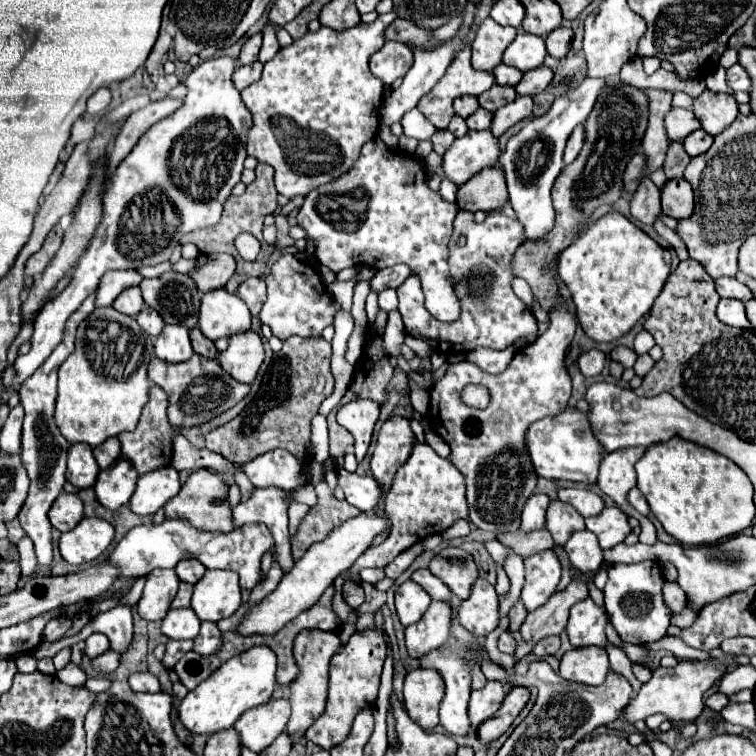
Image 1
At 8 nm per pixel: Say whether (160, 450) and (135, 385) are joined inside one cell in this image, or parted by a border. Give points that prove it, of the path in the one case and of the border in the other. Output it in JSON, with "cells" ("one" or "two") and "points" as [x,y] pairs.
{"cells":"two","points":[[118,437],[121,433],[131,432],[137,428],[143,407],[145,407],[147,401],[149,400],[149,391],[151,390],[152,384]]}

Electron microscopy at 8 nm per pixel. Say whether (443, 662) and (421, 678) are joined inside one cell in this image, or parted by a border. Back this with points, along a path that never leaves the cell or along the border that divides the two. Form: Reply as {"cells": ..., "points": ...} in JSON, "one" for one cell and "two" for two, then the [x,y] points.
{"cells":"two","points":[[419,665],[421,667],[436,669],[443,676],[446,691],[445,696],[443,697],[443,700],[441,701],[439,707],[440,724]]}

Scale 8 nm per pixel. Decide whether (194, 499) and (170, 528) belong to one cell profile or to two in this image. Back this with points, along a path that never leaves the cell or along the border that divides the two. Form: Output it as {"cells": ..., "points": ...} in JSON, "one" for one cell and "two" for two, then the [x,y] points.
{"cells":"two","points":[[166,518],[184,519],[193,524],[197,529],[205,531],[230,533],[237,527]]}

